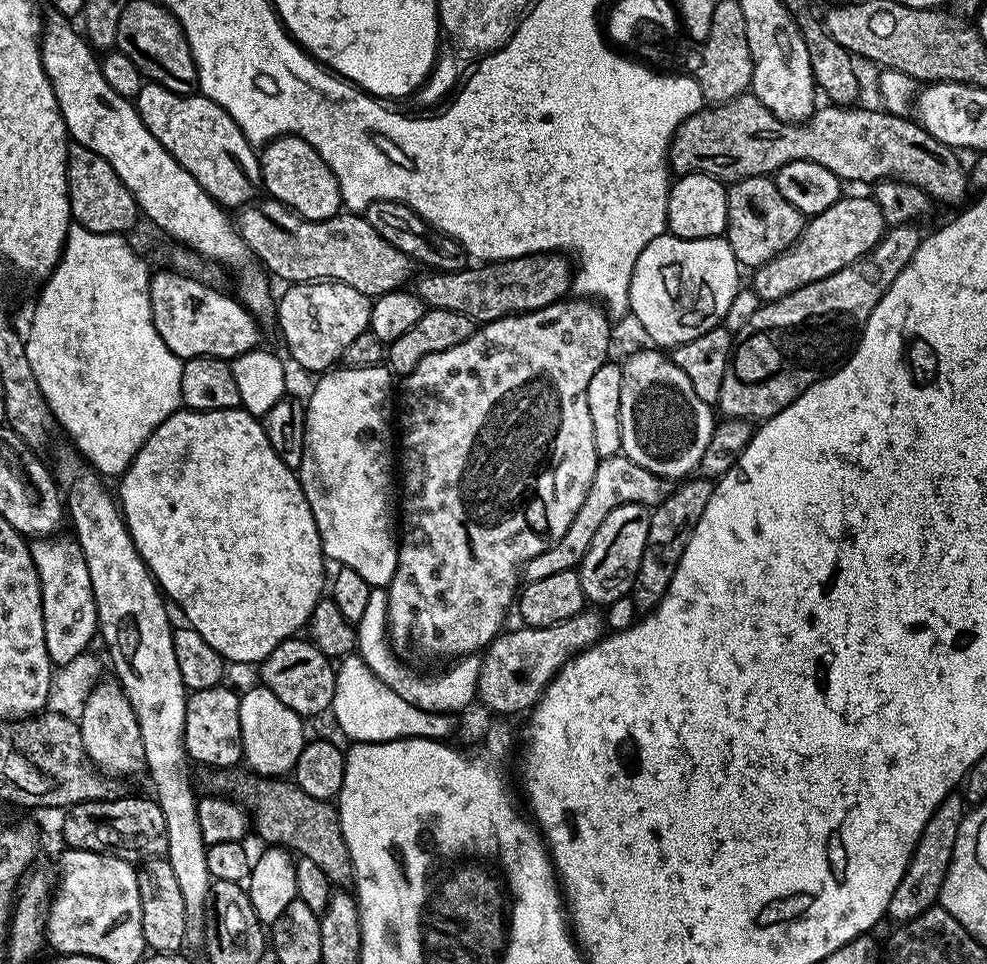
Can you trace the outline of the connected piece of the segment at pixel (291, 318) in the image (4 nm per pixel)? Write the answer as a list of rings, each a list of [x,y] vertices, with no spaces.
[[[321,280],[292,282],[285,288],[288,289],[278,296],[275,319],[278,324],[280,320],[280,332],[293,362],[301,364],[306,371],[315,374],[329,371],[343,357],[346,346],[350,346],[358,334],[369,331],[372,300],[354,290],[354,286]]]

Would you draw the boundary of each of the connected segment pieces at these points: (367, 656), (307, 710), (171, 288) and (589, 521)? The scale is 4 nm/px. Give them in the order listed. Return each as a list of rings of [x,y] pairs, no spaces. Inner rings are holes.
[[[373,588],[370,599],[366,605],[366,611],[363,612],[362,618],[354,625],[356,629],[356,652],[359,653],[361,660],[366,662],[370,670],[386,684],[395,690],[410,705],[416,706],[422,711],[432,712],[450,712],[463,713],[463,708],[468,708],[477,699],[476,683],[480,673],[480,656],[473,654],[471,656],[461,656],[445,672],[440,672],[437,676],[419,676],[405,661],[401,660],[395,652],[392,651],[392,645],[388,642],[388,593],[383,588]]]
[[[307,638],[284,640],[259,665],[259,683],[274,690],[281,702],[286,702],[301,718],[327,713],[335,692],[336,668],[322,650],[315,648]],[[301,639],[301,640],[300,640]]]
[[[175,270],[152,276],[152,313],[162,342],[175,356],[186,361],[195,356],[216,356],[232,361],[261,343],[261,325],[244,309],[235,295],[219,292],[219,287]]]
[[[617,454],[605,456],[597,463],[594,470],[594,478],[590,482],[590,490],[586,494],[586,502],[578,506],[578,514],[574,514],[574,522],[545,552],[538,554],[538,558],[530,558],[522,569],[523,579],[527,582],[538,582],[541,578],[547,578],[549,574],[562,574],[562,570],[579,569],[586,550],[590,550],[590,542],[594,542],[594,533],[610,510],[614,510],[620,504],[647,504],[655,506],[664,501],[666,495],[665,481],[660,477],[650,474],[642,466],[638,466],[629,456]]]

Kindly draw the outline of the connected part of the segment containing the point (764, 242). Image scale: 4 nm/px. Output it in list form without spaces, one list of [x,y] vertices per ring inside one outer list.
[[[771,175],[742,178],[727,185],[728,226],[726,239],[737,264],[748,270],[761,268],[770,258],[782,254],[800,237],[806,217],[778,190]]]

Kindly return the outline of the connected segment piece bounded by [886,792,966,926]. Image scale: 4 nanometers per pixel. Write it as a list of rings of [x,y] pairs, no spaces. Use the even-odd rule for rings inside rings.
[[[953,792],[939,804],[938,810],[930,816],[930,821],[926,822],[916,843],[915,852],[911,855],[911,862],[902,874],[902,882],[898,882],[898,886],[894,889],[894,898],[890,898],[886,916],[889,921],[893,920],[893,925],[899,926],[910,922],[914,918],[918,918],[918,914],[937,907],[940,891],[952,861],[958,829],[964,821],[965,815],[966,802],[963,795]]]

